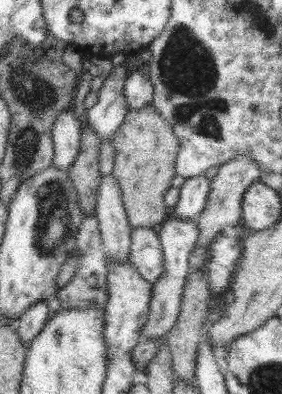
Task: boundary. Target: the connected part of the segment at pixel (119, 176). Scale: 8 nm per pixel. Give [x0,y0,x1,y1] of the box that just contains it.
[113,105,179,229]

